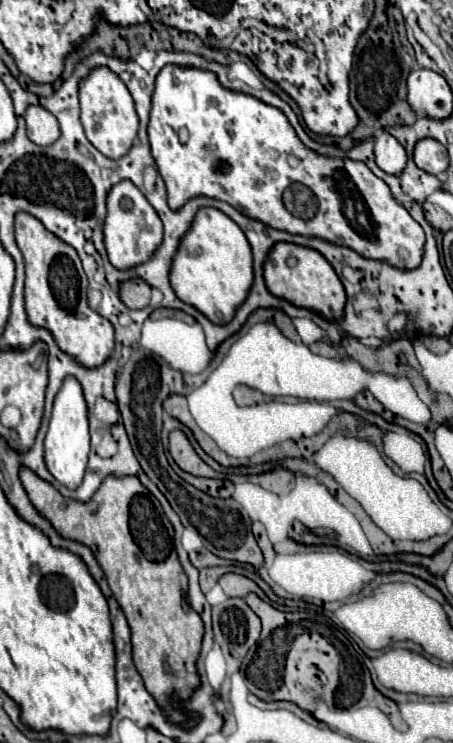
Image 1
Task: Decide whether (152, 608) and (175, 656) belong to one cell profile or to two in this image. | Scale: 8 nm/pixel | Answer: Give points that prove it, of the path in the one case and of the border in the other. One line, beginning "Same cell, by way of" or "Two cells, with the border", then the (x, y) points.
Same cell, by way of (176, 645)

